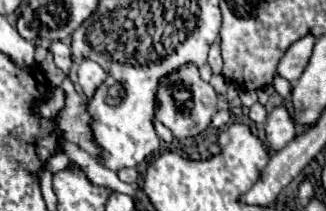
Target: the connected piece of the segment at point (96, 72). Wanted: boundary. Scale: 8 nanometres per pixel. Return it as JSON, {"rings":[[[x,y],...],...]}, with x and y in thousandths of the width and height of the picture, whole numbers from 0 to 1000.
{"rings":[[[252,284],[239,313],[239,389],[264,445],[264,464],[282,464],[282,445],[294,436],[294,417],[319,389],[331,351],[282,284]]]}

